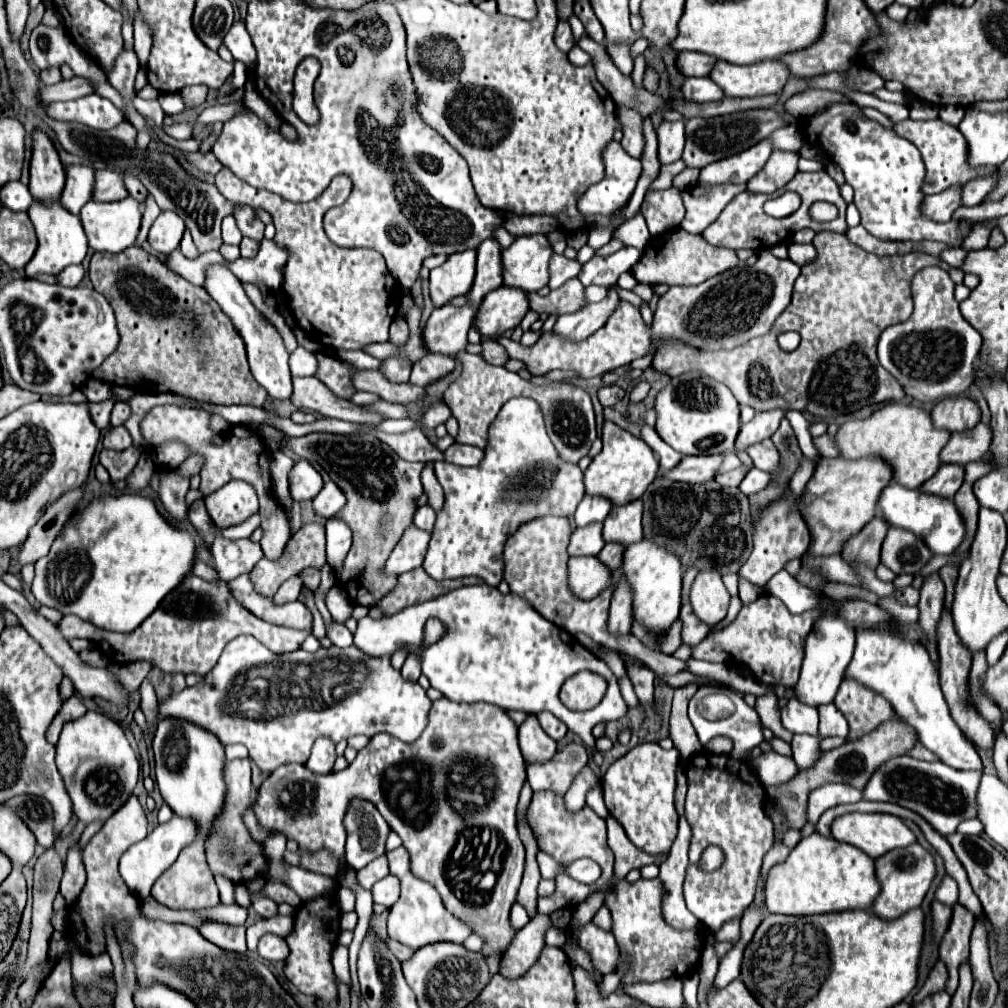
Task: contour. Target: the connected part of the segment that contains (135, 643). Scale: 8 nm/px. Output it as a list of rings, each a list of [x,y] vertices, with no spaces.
[[[187,576],[183,580],[181,588],[175,588],[141,624],[141,628],[121,634],[121,632],[109,632],[95,628],[91,622],[83,622],[77,616],[65,616],[57,628],[65,636],[65,640],[71,638],[85,638],[91,640],[99,646],[103,656],[113,662],[113,664],[127,664],[127,662],[137,662],[137,660],[147,660],[155,668],[161,668],[163,672],[183,672],[183,674],[209,674],[225,644],[231,642],[233,638],[241,634],[251,634],[255,636],[265,648],[269,648],[273,654],[285,654],[293,652],[301,646],[301,642],[309,636],[309,632],[293,630],[293,628],[283,628],[269,624],[257,616],[253,616],[247,608],[237,604],[233,596],[229,596],[229,588],[225,582],[209,584],[197,576]]]

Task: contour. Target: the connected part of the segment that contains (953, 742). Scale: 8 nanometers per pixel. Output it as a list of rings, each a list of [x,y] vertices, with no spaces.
[[[893,596],[883,598],[879,606],[883,606],[891,614],[893,628],[857,632],[855,654],[845,672],[845,678],[855,678],[857,682],[885,696],[895,706],[899,718],[903,718],[909,726],[913,726],[915,732],[919,734],[919,740],[931,752],[935,752],[945,764],[957,770],[983,770],[977,748],[965,740],[959,726],[951,718],[949,706],[939,686],[939,672],[931,662],[927,650],[921,644],[911,644],[897,636],[897,630],[901,626],[911,624],[919,618],[919,608],[901,606],[893,600]]]

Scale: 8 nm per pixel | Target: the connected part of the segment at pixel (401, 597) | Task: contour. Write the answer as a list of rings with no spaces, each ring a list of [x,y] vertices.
[[[417,568],[417,570],[409,570],[405,574],[401,574],[397,586],[377,606],[381,606],[383,612],[389,616],[391,612],[397,612],[405,606],[423,604],[423,602],[443,596],[451,590],[457,590],[461,586],[471,586],[471,584],[483,584],[483,580],[469,576],[469,578],[437,582],[437,580],[429,578],[423,568]]]

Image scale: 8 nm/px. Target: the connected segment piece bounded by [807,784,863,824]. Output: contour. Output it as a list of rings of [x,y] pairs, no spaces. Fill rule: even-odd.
[[[825,784],[809,794],[809,806],[807,806],[807,820],[817,822],[819,816],[837,804],[851,804],[861,800],[861,792],[857,788],[845,786],[845,784]]]

